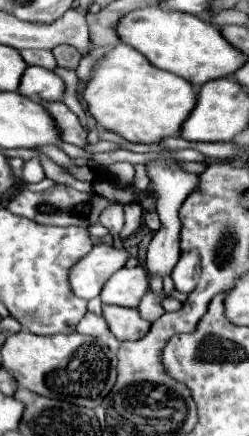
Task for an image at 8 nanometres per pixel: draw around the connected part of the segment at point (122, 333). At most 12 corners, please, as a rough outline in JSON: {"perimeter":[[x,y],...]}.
{"perimeter":[[102,305],[118,341],[138,341],[150,329],[138,309]]}

